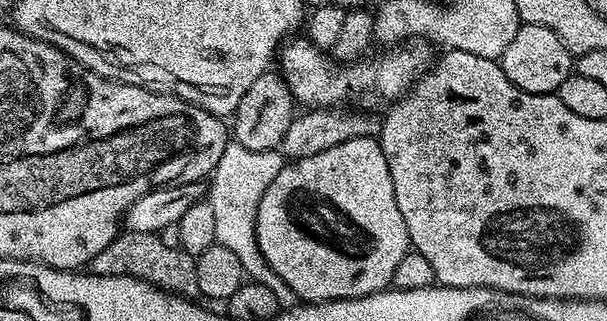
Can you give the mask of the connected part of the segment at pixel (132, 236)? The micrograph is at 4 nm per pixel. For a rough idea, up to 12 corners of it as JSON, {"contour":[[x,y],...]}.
{"contour":[[125,231],[93,274],[142,279],[199,297],[195,255],[159,235]]}

